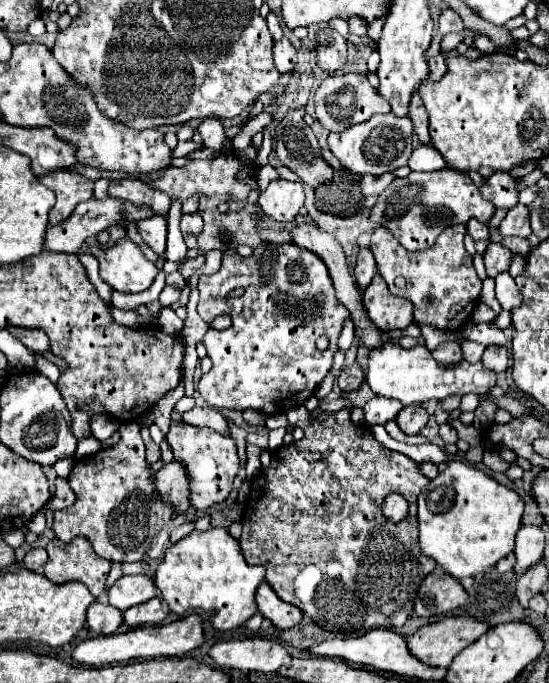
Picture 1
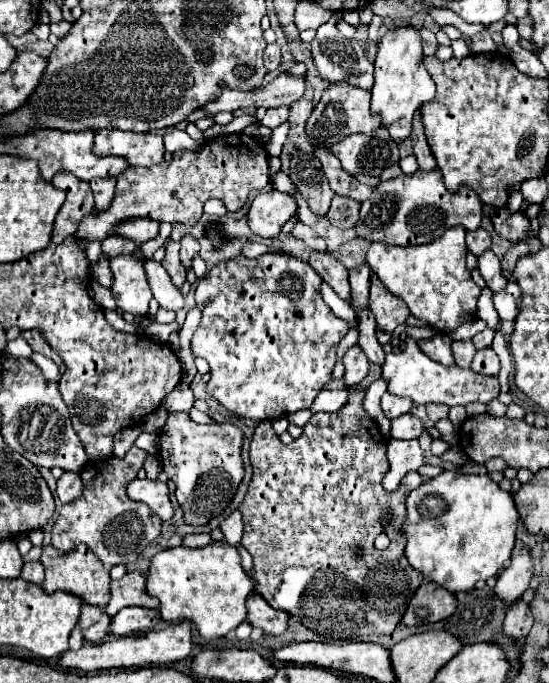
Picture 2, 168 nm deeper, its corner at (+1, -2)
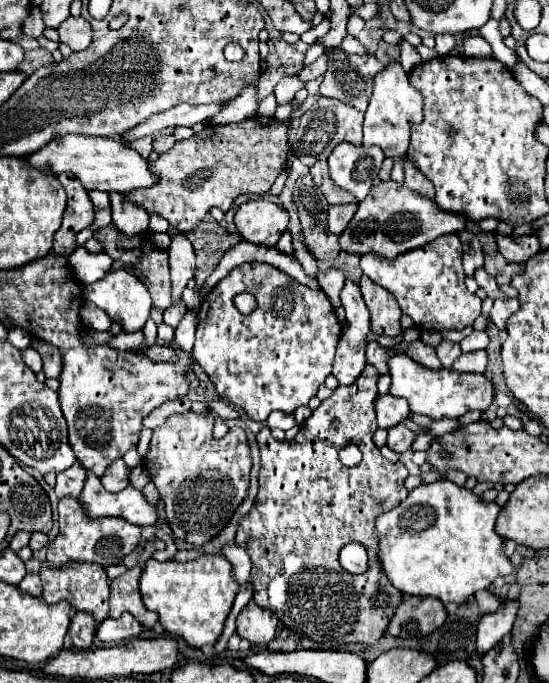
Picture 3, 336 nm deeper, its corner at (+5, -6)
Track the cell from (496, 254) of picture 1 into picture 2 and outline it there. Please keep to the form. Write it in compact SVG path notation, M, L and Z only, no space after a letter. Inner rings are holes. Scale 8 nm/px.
M487 249L483 255L479 255L479 269L481 269L481 275L491 291L499 291L505 287L507 277L503 275L501 263L491 249Z

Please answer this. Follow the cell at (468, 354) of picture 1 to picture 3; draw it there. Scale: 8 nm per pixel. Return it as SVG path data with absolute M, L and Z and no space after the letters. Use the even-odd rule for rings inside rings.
M441 341L435 349L437 349L437 355L439 355L439 359L441 359L445 369L451 369L453 361L463 353L459 343L451 343L451 341Z

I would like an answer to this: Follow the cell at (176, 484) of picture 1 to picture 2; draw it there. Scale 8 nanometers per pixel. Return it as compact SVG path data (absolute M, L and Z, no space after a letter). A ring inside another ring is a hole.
M133 479L127 487L127 495L133 501L141 501L149 505L153 513L157 513L163 521L169 521L175 515L175 507L169 501L169 489L167 483L155 479Z

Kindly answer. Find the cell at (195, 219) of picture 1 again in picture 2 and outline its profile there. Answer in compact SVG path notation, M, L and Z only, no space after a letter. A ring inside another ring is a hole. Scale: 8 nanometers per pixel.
M183 235L183 239L181 239L181 259L183 259L185 269L191 267L191 259L197 253L199 253L199 241L193 235Z

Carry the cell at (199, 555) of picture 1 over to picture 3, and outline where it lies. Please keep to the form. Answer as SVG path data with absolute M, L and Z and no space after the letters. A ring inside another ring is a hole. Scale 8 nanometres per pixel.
M201 555L195 561L155 561L149 559L139 579L143 603L149 611L159 615L161 627L177 637L183 637L191 647L213 645L223 633L223 623L233 607L239 591L231 573L231 563L223 555Z

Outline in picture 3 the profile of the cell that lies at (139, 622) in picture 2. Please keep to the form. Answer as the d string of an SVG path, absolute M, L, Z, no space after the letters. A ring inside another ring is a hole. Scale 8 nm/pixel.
M123 613L119 619L105 619L97 627L97 639L105 643L121 643L125 639L133 639L143 631L131 613Z

